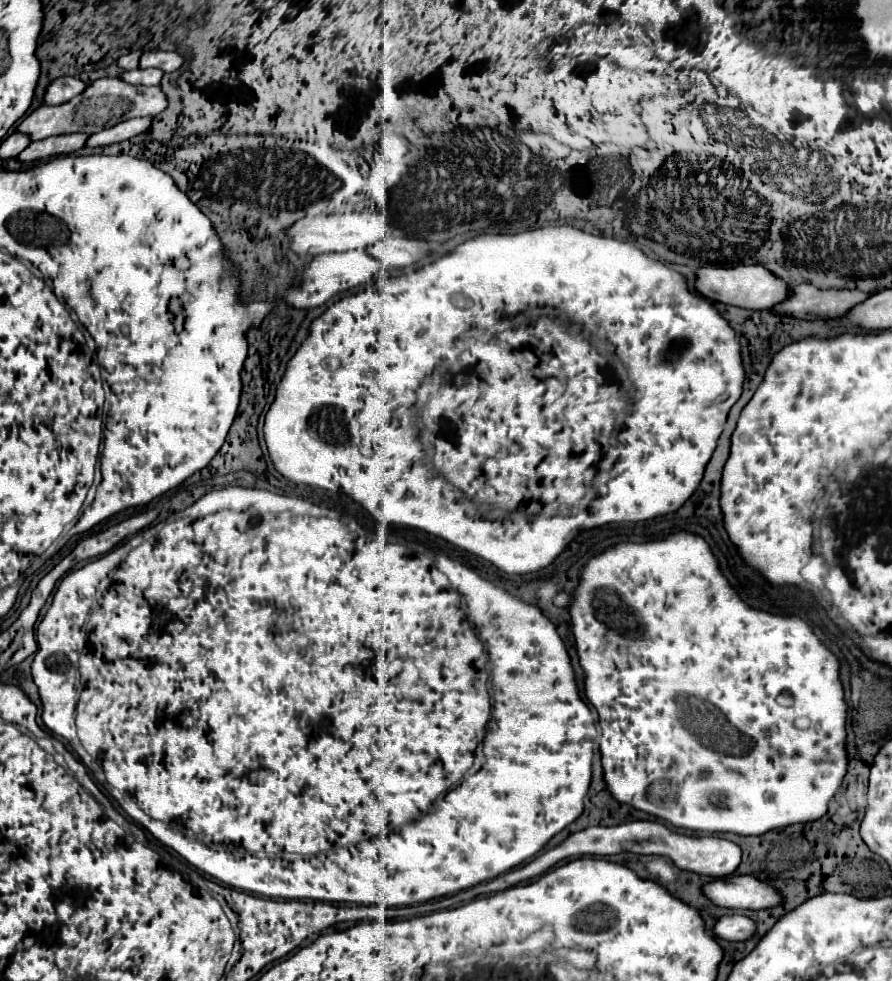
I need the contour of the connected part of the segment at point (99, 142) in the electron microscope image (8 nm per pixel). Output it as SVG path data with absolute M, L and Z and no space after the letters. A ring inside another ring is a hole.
M140 117L140 119L128 119L116 127L104 129L100 133L90 135L88 139L88 147L104 147L104 145L112 145L112 143L122 143L128 141L136 135L142 135L150 129L150 125L154 123L154 117Z

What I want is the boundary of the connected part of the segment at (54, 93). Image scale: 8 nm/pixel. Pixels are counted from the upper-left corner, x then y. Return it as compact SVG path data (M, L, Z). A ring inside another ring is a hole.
M60 77L50 83L46 89L46 105L62 105L64 101L70 101L72 97L84 93L88 85L80 77Z

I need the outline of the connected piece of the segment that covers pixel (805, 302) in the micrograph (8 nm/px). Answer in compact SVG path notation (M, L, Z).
M792 285L792 297L784 301L784 305L776 305L772 313L792 313L792 317L804 317L804 319L828 319L828 317L840 317L856 303L868 299L870 295L854 289L816 289L814 285Z

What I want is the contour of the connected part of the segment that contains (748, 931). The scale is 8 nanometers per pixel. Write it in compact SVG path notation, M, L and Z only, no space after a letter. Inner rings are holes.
M724 915L718 919L714 933L726 941L746 941L756 933L756 923L744 915Z

